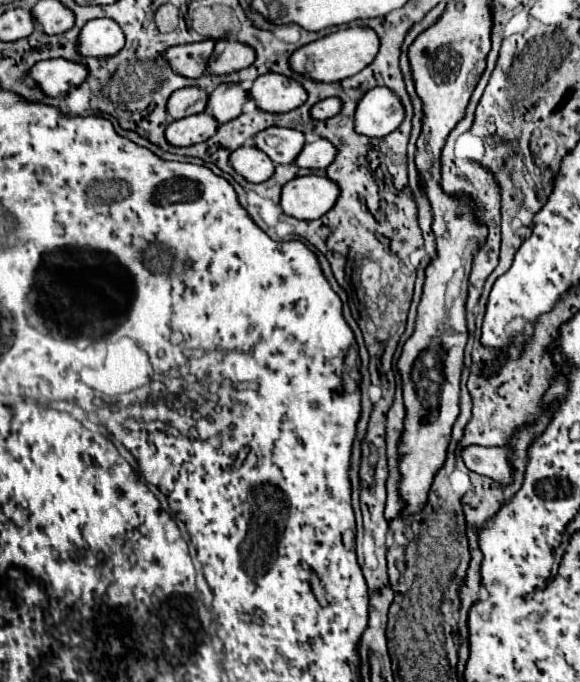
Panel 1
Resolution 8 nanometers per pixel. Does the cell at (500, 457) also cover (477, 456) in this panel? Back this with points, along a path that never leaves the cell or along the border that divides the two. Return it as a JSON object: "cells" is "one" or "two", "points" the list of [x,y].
{"cells":"one","points":[[488,459]]}

